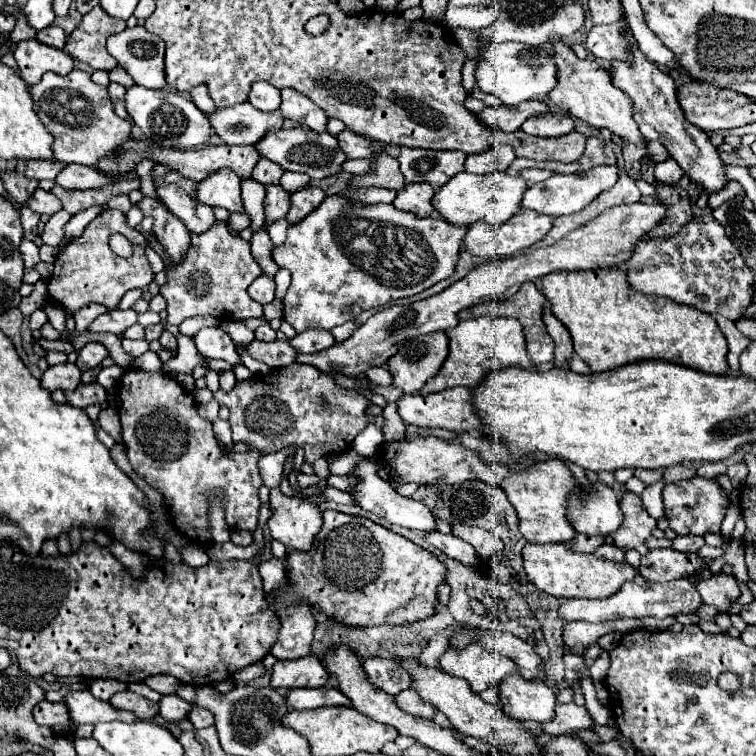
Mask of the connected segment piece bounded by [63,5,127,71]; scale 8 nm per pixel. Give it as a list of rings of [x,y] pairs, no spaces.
[[[99,5],[83,15],[79,27],[67,37],[63,51],[79,61],[91,65],[93,69],[111,71],[117,67],[115,59],[107,53],[105,41],[113,33],[121,33],[125,29],[123,19],[115,19],[107,15]]]

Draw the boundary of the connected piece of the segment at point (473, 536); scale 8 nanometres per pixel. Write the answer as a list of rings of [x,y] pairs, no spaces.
[[[453,525],[451,533],[457,535],[459,539],[467,541],[479,557],[487,559],[499,559],[503,555],[503,541],[501,537],[493,535],[491,531],[479,529],[479,527],[469,527],[469,525]]]

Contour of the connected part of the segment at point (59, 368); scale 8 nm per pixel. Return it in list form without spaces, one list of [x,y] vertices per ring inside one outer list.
[[[61,363],[61,365],[47,367],[41,375],[41,385],[49,391],[55,391],[55,389],[71,391],[79,383],[81,383],[81,371],[73,363]]]

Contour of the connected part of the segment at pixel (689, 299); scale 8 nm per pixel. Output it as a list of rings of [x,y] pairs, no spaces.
[[[701,213],[671,239],[643,239],[643,243],[635,247],[635,255],[627,261],[627,273],[629,273],[631,285],[641,293],[661,295],[661,297],[673,299],[675,303],[697,307],[703,313],[721,313],[723,317],[733,321],[737,321],[743,309],[751,303],[751,287],[755,285],[755,275],[747,271],[743,257],[739,255],[735,245],[727,239],[723,225],[715,221],[711,213]]]

